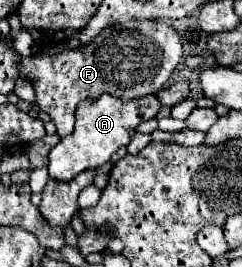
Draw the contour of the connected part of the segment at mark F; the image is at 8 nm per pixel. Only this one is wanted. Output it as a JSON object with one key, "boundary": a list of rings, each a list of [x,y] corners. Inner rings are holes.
{"boundary":[[[130,18],[124,24],[106,26],[96,38],[78,48],[66,48],[58,54],[20,56],[18,68],[20,74],[32,80],[36,102],[42,112],[50,114],[58,136],[68,136],[74,130],[74,110],[78,102],[100,98],[106,92],[124,102],[156,94],[182,58],[184,48],[172,26],[158,24],[156,20]]]}

